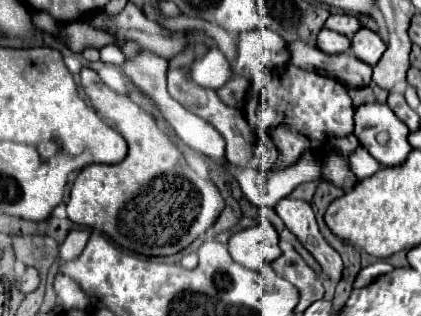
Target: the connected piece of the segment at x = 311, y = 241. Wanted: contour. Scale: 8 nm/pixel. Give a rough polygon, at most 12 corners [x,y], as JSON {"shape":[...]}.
{"shape":[[284,198],[276,206],[288,230],[338,282],[342,258],[320,234],[308,202]]}

